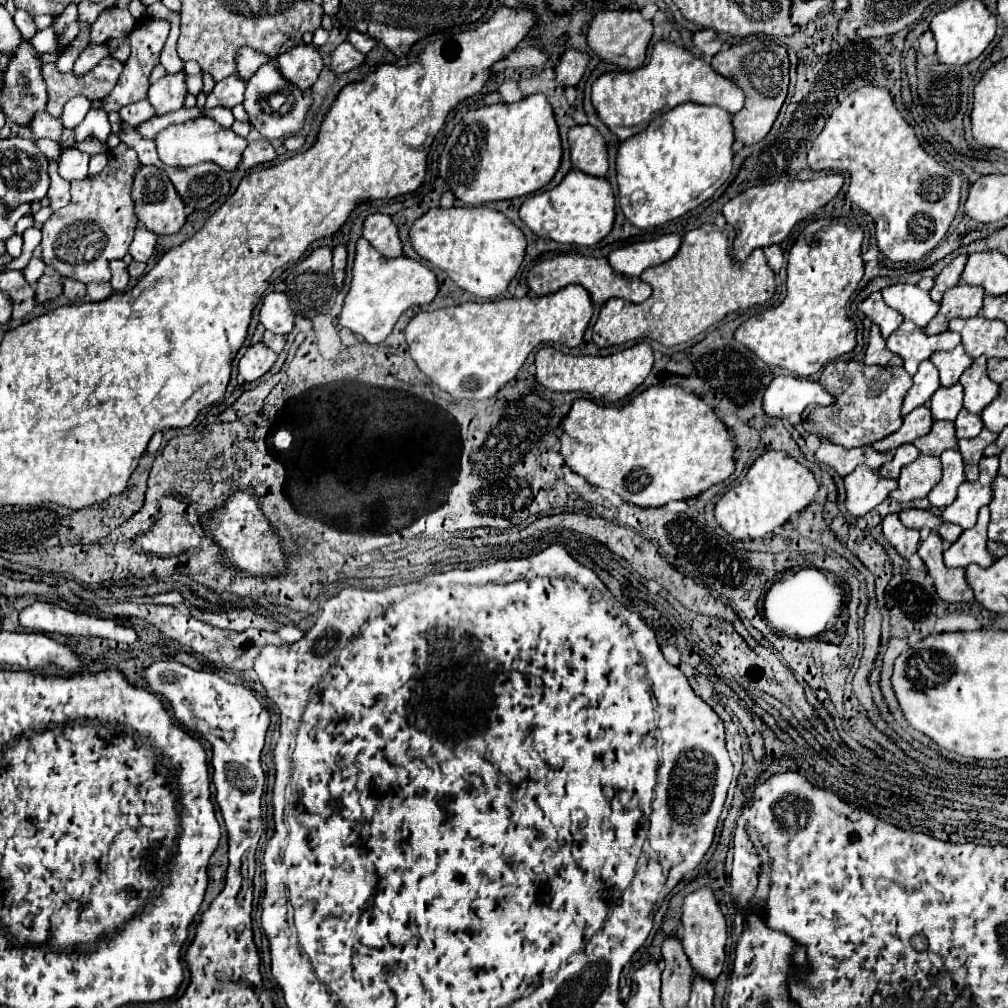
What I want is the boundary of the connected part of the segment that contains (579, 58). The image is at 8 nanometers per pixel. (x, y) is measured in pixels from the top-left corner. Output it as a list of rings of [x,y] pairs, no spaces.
[[[567,50],[555,66],[555,80],[559,86],[577,86],[587,68],[587,56],[577,50]]]

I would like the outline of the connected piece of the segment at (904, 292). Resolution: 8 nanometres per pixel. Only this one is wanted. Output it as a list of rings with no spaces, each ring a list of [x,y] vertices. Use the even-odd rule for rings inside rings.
[[[895,284],[881,290],[881,294],[889,308],[903,314],[905,320],[915,322],[917,328],[925,328],[939,310],[939,304],[935,304],[927,292],[913,284]]]

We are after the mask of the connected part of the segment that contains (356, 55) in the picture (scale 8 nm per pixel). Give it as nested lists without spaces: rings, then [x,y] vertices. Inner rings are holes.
[[[349,42],[339,44],[331,54],[329,54],[329,70],[333,74],[343,74],[349,72],[355,66],[361,66],[365,62],[365,54],[357,52]]]

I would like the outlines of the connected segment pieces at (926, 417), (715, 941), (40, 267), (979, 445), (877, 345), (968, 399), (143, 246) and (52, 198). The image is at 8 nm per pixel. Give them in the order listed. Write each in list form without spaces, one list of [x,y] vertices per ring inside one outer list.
[[[919,406],[903,418],[903,426],[897,432],[893,432],[891,436],[871,444],[871,448],[875,448],[877,452],[891,452],[901,444],[907,444],[907,442],[913,442],[915,438],[925,436],[931,430],[931,424],[933,424],[933,418],[931,418],[929,408]]]
[[[699,888],[693,894],[687,894],[683,902],[683,936],[681,944],[683,950],[693,966],[695,976],[701,976],[707,982],[715,982],[723,970],[725,962],[725,940],[727,940],[727,926],[721,914],[721,908],[713,896],[711,888]]]
[[[29,260],[29,264],[23,268],[23,274],[25,274],[25,278],[29,280],[29,284],[31,286],[35,286],[35,282],[43,276],[43,270],[45,270],[45,264],[43,264],[43,260]]]
[[[983,428],[983,432],[975,438],[965,438],[959,440],[959,452],[963,456],[963,464],[965,464],[965,480],[967,482],[975,482],[979,476],[979,460],[983,456],[983,450],[997,438],[997,434],[989,432],[987,428]]]
[[[871,324],[869,344],[867,344],[867,350],[865,350],[865,364],[877,364],[877,366],[899,364],[901,366],[901,358],[885,348],[885,340],[881,338],[877,324]]]
[[[987,356],[975,358],[973,364],[961,374],[961,386],[965,388],[965,410],[971,414],[981,414],[985,406],[989,406],[997,394],[999,394],[999,384],[989,380],[985,372],[985,362]]]
[[[137,228],[135,236],[133,236],[133,242],[129,246],[129,254],[139,262],[147,262],[149,256],[153,254],[155,240],[157,240],[157,236],[153,232],[149,232],[145,228]]]
[[[49,160],[49,178],[51,178],[51,186],[49,186],[49,192],[47,192],[47,198],[51,202],[49,208],[53,212],[57,212],[71,202],[71,196],[69,196],[69,182],[59,176],[55,160]]]

